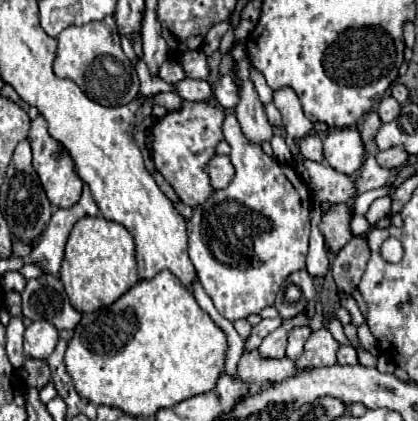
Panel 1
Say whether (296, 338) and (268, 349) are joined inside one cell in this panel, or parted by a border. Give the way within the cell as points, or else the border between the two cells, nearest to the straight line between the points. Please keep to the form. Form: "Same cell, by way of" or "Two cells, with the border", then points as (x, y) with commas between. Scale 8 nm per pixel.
Two cells, with the border (286, 357), (288, 331), (290, 331), (291, 328), (294, 328), (298, 325), (309, 325)

